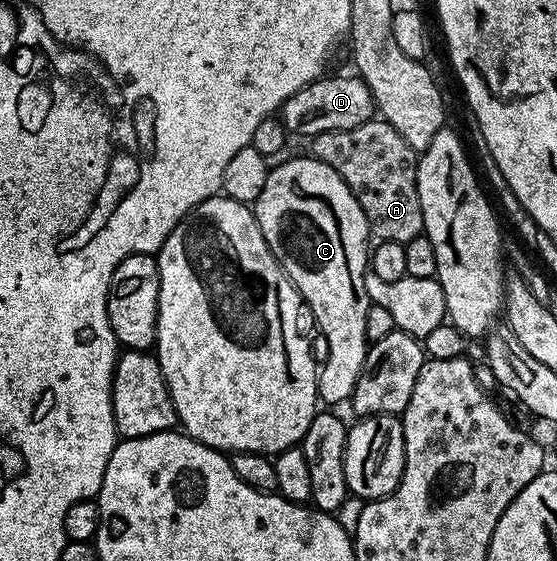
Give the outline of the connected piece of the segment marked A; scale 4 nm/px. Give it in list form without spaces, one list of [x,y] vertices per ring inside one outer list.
[[[370,119],[359,127],[320,133],[312,138],[311,145],[312,156],[330,165],[351,187],[351,195],[363,207],[370,238],[404,246],[424,234],[423,207],[417,190],[418,154],[395,127],[380,119]]]

